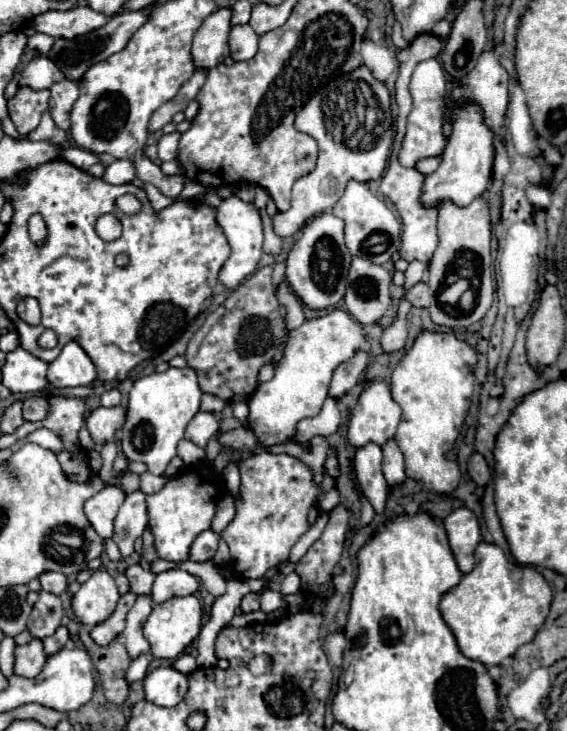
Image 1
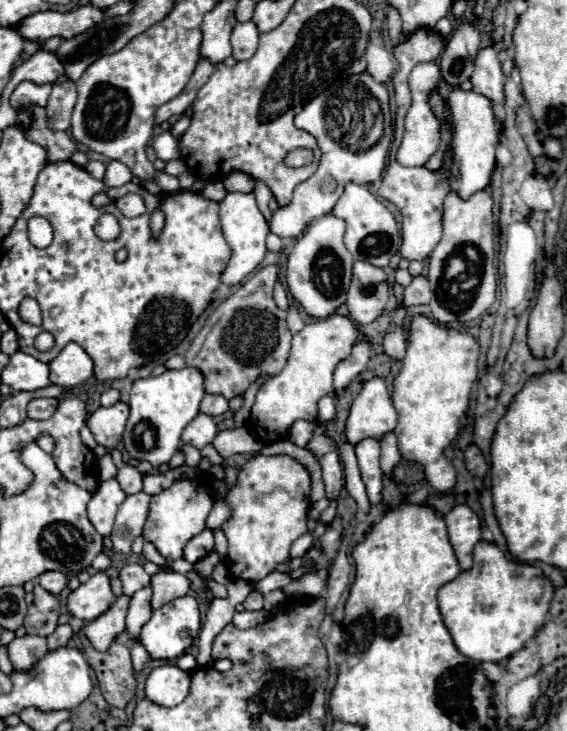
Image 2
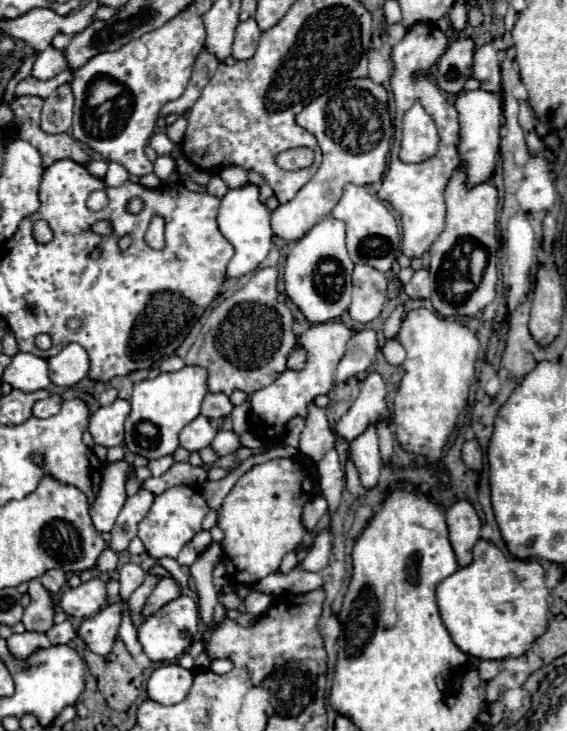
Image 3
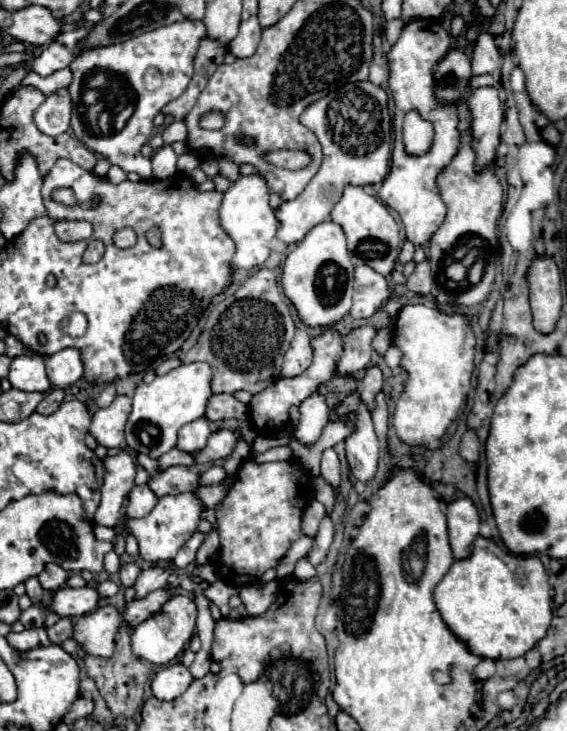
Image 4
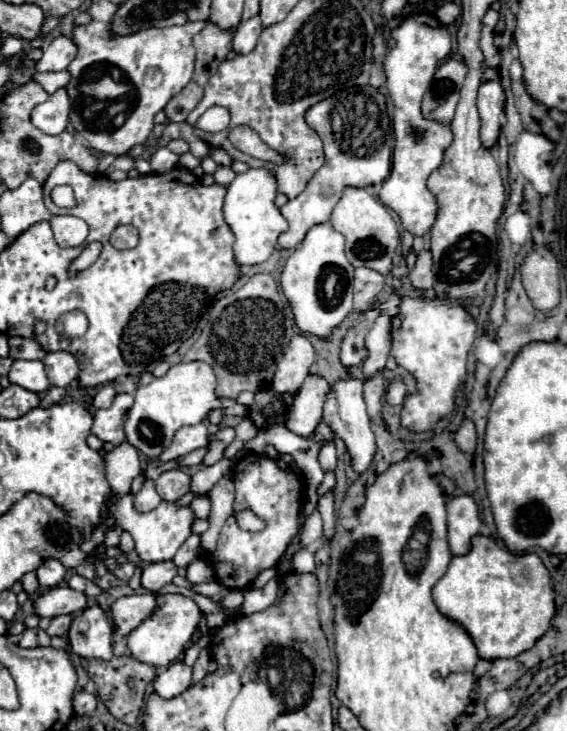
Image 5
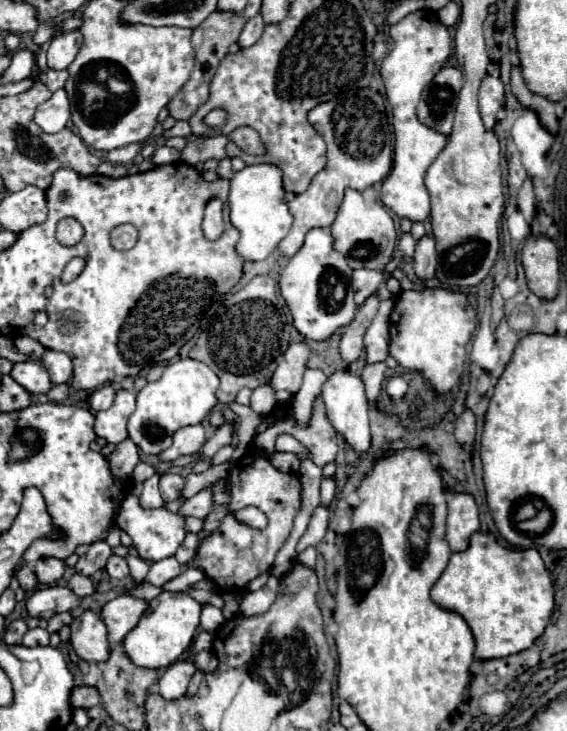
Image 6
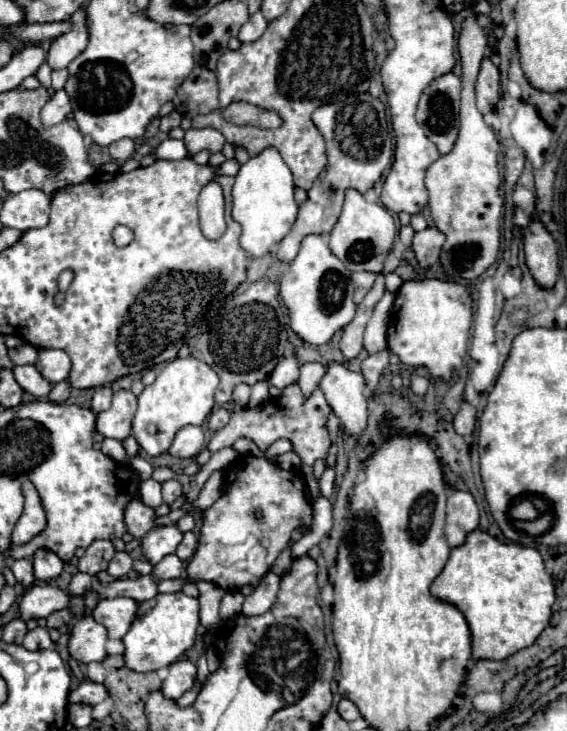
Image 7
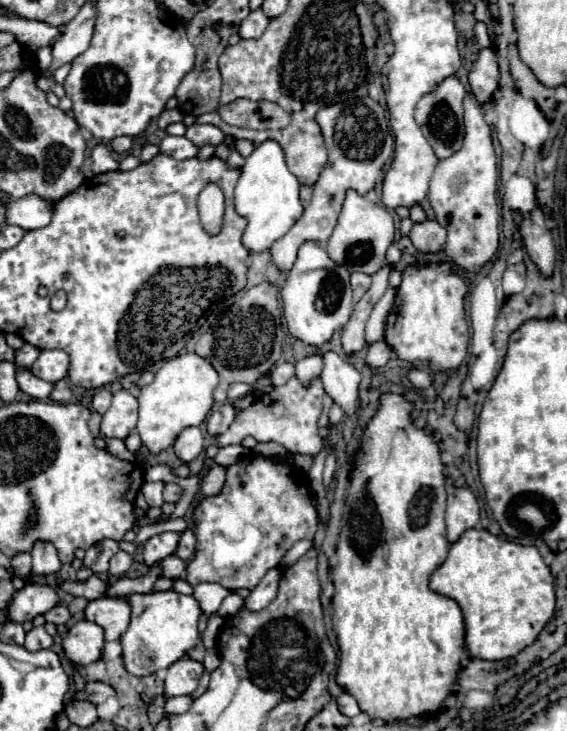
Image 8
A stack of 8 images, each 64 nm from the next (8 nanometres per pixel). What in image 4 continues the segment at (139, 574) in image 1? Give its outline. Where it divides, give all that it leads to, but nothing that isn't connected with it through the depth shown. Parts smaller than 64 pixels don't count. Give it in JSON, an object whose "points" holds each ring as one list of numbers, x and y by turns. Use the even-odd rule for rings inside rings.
{"points":[[132,562,130,564,124,564,120,568,120,580,122,580,124,586,132,586,136,582,138,574,140,574,140,568,136,564,132,564]]}

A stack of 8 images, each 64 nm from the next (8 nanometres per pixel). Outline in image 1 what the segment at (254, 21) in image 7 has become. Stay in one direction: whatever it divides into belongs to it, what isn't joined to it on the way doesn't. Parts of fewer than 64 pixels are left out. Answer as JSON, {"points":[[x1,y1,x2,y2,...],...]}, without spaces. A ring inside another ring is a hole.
{"points":[[250,24,232,26,230,30,230,50,232,60,250,60,258,50,258,34]]}

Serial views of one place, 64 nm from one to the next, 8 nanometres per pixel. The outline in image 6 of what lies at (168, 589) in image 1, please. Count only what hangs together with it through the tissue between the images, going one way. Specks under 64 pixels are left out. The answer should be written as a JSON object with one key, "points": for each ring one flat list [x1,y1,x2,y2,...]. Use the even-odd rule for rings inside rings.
{"points":[[124,594,106,602,100,610,100,618,108,628,108,640,120,642,138,624,146,608,148,608,146,600,138,600]]}

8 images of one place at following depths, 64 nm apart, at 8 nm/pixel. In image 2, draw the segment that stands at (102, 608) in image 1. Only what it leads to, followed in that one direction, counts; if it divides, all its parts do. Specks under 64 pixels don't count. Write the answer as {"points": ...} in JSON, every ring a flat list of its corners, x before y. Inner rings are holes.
{"points":[[96,572,88,582,80,584,80,588,72,590,66,600,66,608,72,616,90,622,102,612,108,610,108,606,114,602,110,580,104,572]]}

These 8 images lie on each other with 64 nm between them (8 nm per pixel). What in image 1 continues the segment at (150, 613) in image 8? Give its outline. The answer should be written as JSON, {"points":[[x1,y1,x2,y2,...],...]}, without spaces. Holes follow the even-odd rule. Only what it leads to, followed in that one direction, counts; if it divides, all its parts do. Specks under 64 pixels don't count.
{"points":[[194,596,170,598,164,604,156,604,148,622,144,624,144,638,150,642,150,652,154,658,178,658,186,646,194,642,202,626,202,608]]}

